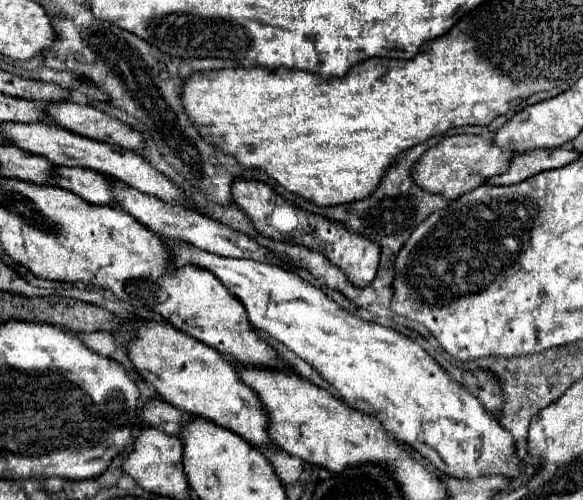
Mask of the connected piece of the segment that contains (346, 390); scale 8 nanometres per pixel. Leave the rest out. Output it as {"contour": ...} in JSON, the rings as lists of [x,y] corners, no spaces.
{"contour":[[[173,243],[171,253],[175,267],[195,263],[219,277],[241,299],[255,329],[267,331],[301,359],[309,361],[339,391],[349,407],[367,415],[381,417],[385,413],[385,427],[393,431],[393,437],[427,457],[443,475],[457,479],[485,475],[513,479],[523,475],[525,465],[515,453],[511,433],[407,335],[363,321],[339,307],[321,289],[303,281],[297,273],[279,265],[219,257],[183,243]]]}

